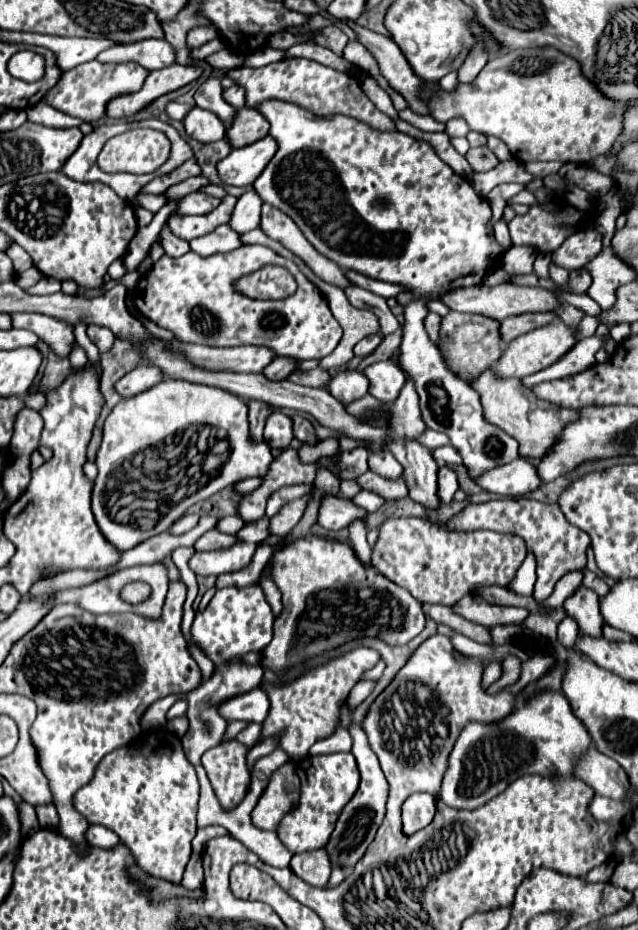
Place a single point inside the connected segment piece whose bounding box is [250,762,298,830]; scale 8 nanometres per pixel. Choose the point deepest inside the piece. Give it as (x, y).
(281, 795)

